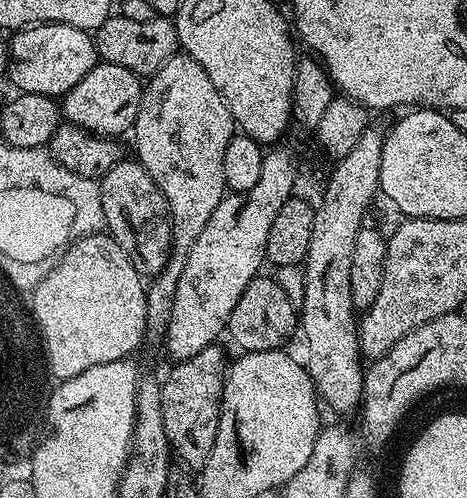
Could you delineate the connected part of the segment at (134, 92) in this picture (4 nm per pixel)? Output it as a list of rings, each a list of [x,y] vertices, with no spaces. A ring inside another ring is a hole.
[[[98,61],[97,65],[75,84],[60,99],[59,105],[64,121],[70,126],[82,126],[93,134],[106,136],[128,135],[139,116],[143,82],[138,74],[127,68],[119,68],[119,64],[107,64]]]

